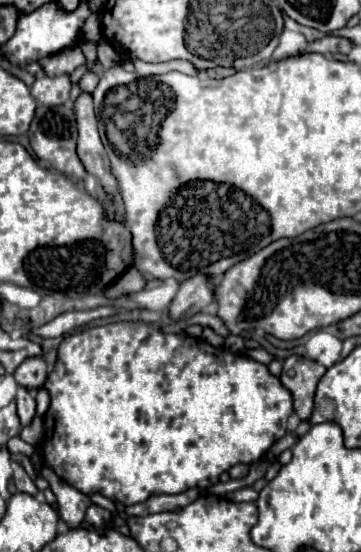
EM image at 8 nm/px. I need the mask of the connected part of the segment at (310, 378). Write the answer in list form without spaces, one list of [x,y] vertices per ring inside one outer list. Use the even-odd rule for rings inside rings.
[[[302,356],[286,358],[280,382],[292,392],[294,412],[300,416],[300,420],[308,420],[312,416],[316,384],[324,376],[324,372],[326,368],[310,358]]]

